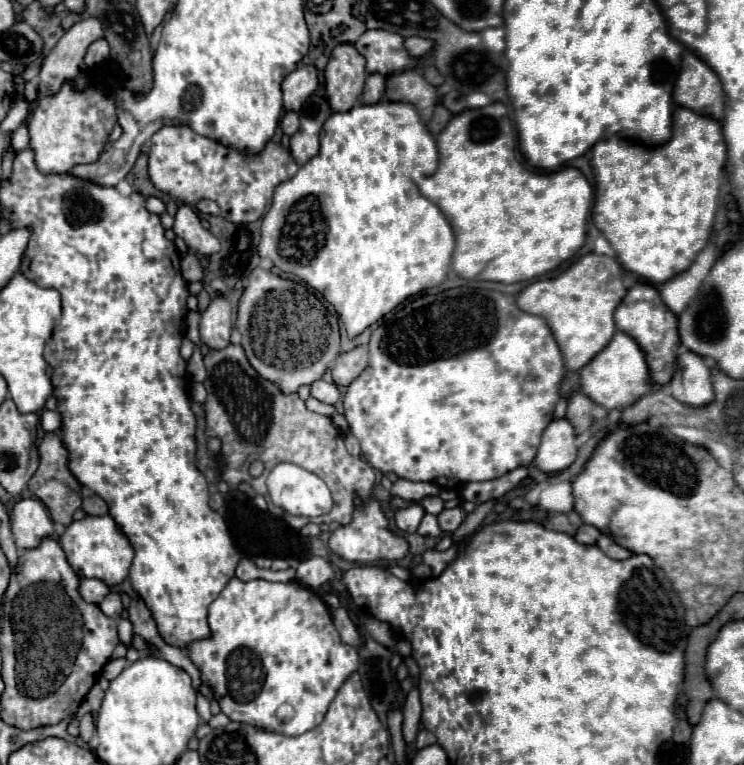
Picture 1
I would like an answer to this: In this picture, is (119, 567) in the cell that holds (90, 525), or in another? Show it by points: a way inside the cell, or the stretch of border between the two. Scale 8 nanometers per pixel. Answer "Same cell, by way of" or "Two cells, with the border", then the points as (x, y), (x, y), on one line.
Same cell, by way of (87, 555), (108, 563)

